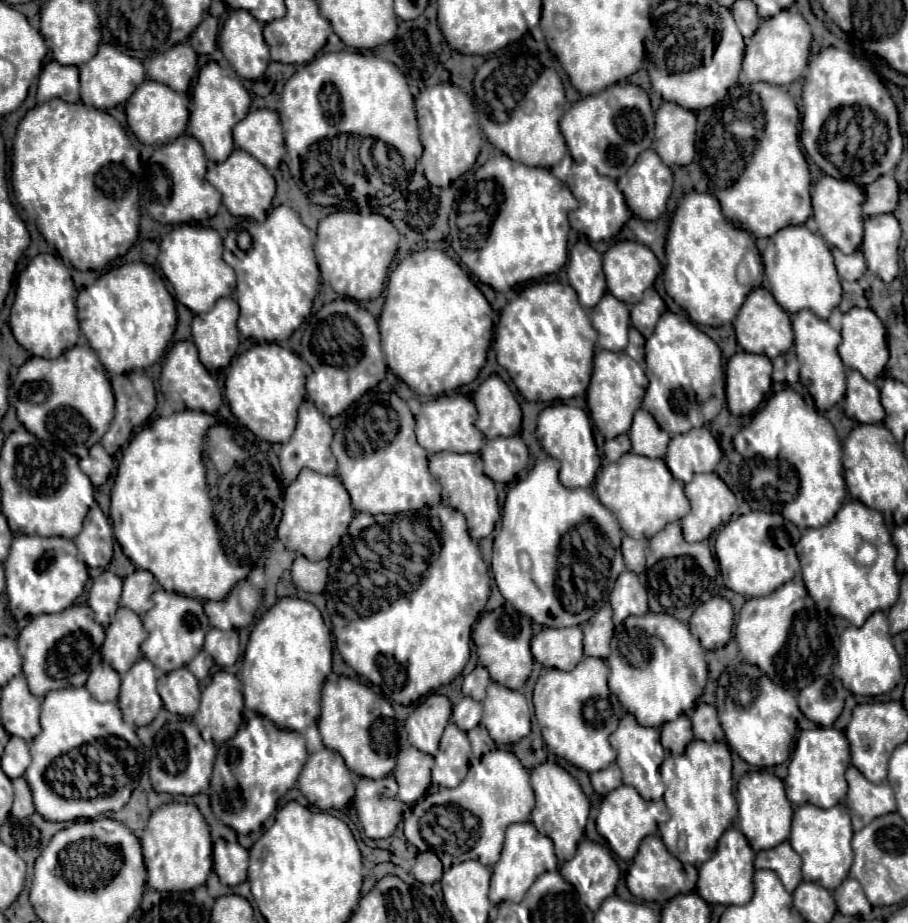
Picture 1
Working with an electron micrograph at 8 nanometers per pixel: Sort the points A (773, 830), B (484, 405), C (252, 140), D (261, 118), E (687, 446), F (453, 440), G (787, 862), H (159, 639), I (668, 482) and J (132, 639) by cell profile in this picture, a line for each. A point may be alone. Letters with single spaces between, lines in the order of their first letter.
A
B
C D
E
F
G
H
I
J

